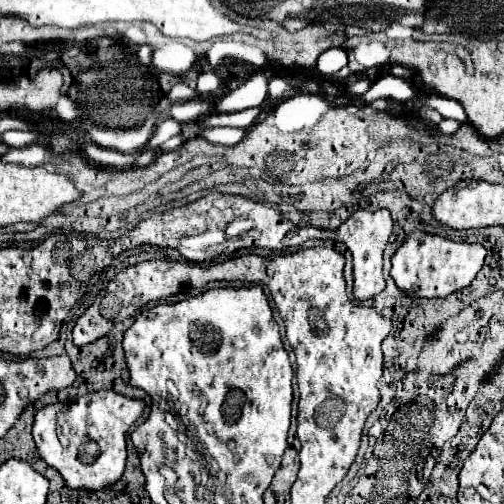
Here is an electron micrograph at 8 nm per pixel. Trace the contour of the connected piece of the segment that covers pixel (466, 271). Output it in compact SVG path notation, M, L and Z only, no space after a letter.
M414 231L396 249L392 257L390 277L396 281L396 285L402 291L410 295L426 297L426 299L448 297L450 293L464 289L474 281L474 277L484 265L484 257L486 257L486 249L482 245L454 243L440 235L432 235L426 231Z

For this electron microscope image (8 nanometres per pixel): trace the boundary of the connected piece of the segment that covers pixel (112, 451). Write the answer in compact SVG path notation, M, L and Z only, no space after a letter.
M114 391L86 393L72 401L42 407L34 415L32 437L40 457L64 477L68 487L98 491L122 477L126 465L126 433L142 411L142 399L130 399Z

